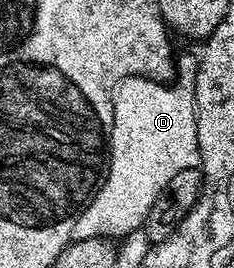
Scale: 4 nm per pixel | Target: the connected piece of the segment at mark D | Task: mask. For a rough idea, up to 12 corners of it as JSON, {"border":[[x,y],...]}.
{"border":[[196,53],[112,93],[108,169],[73,238],[140,229],[198,167]]}

